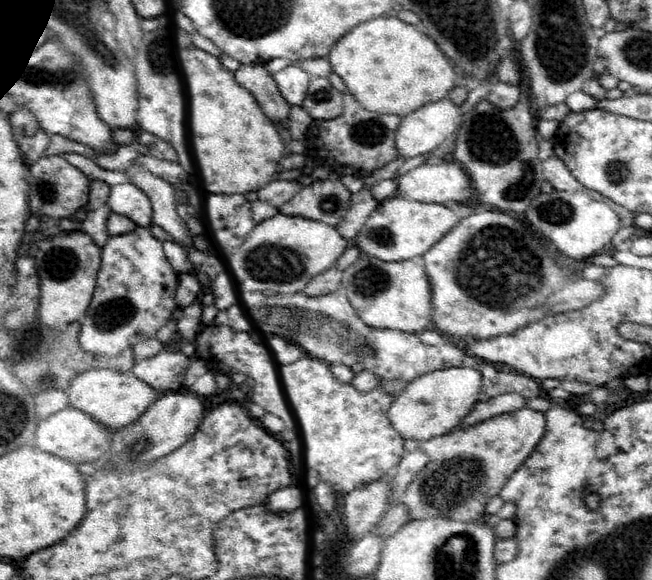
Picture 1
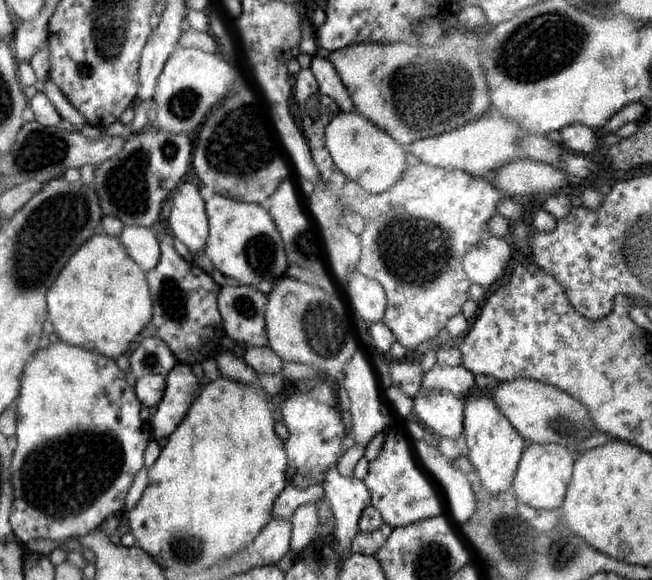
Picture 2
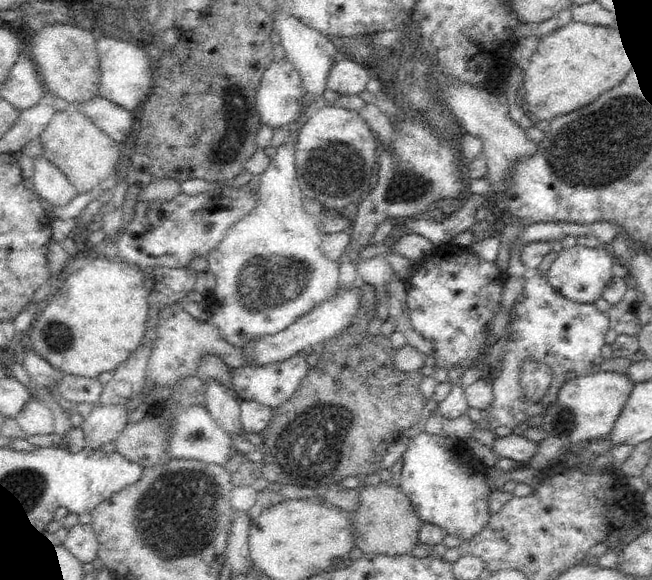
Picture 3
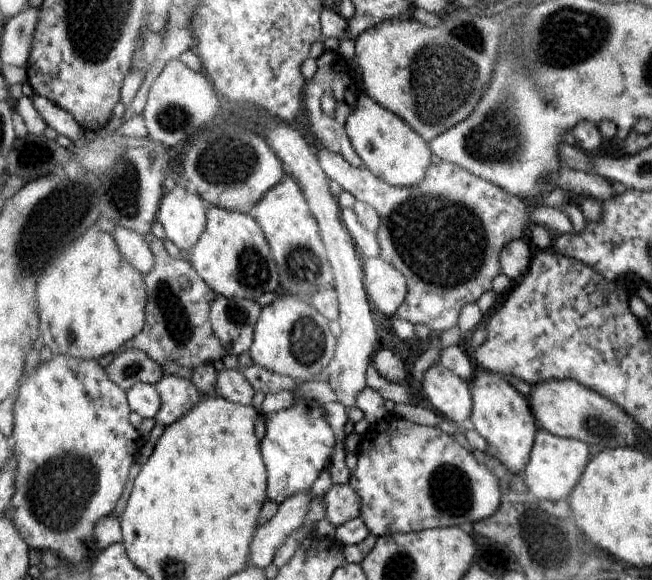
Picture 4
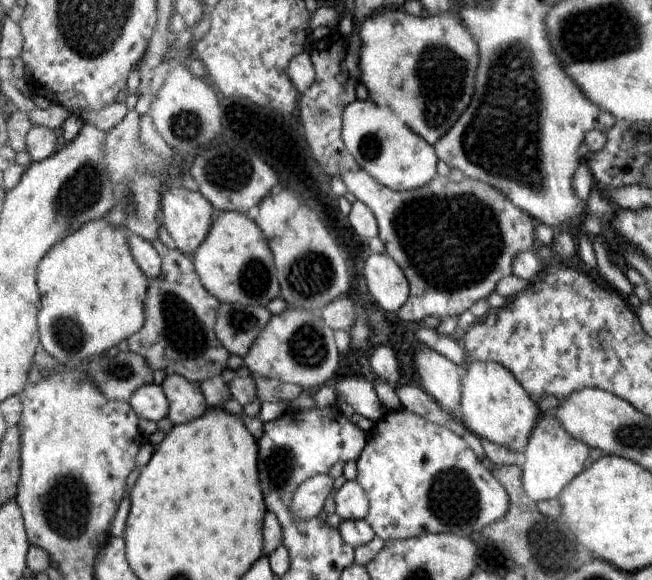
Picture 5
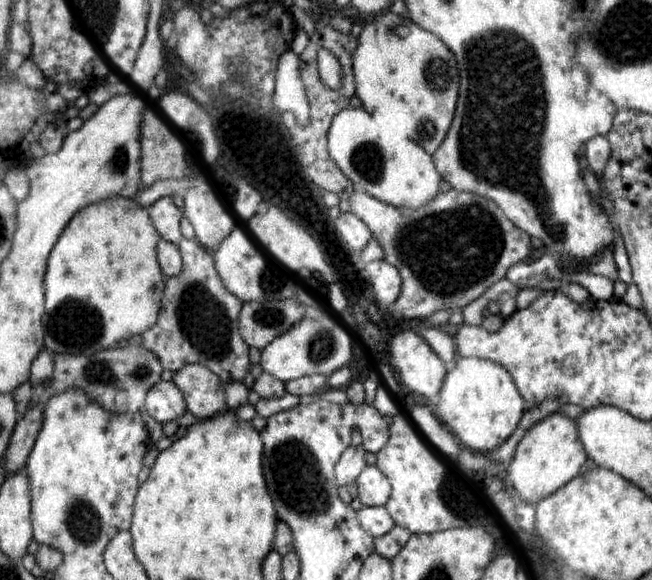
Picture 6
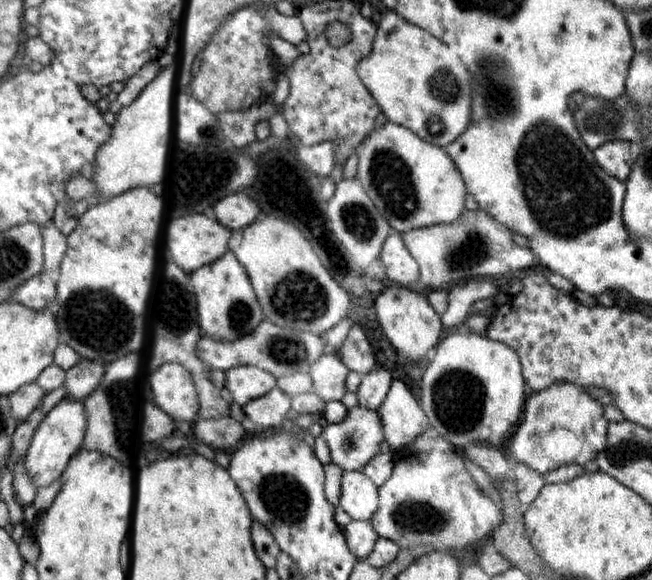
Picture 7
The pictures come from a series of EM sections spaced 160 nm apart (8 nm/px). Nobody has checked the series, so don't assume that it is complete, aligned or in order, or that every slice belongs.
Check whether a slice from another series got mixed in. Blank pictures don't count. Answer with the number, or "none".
3

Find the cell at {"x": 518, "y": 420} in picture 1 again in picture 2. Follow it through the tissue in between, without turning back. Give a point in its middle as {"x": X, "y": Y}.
{"x": 419, "y": 92}

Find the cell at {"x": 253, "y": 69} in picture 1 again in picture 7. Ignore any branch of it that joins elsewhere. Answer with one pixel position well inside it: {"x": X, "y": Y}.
{"x": 174, "y": 387}

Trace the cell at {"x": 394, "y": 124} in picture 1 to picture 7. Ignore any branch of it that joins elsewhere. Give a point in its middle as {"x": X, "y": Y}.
{"x": 169, "y": 336}

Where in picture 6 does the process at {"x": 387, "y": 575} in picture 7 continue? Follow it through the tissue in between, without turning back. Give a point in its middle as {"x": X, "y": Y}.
{"x": 375, "y": 579}

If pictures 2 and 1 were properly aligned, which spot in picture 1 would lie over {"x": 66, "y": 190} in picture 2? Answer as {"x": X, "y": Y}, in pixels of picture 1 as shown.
{"x": 513, "y": 80}

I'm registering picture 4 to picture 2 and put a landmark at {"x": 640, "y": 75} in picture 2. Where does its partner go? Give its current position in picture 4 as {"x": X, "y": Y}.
{"x": 644, "y": 73}

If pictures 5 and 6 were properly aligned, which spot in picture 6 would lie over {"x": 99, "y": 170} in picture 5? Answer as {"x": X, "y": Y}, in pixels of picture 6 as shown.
{"x": 112, "y": 161}

